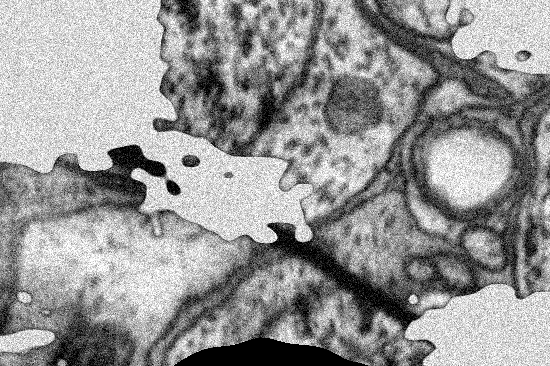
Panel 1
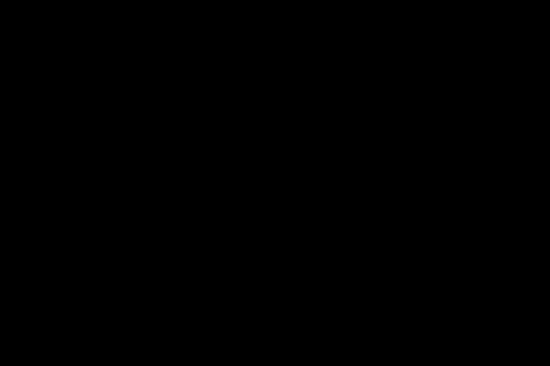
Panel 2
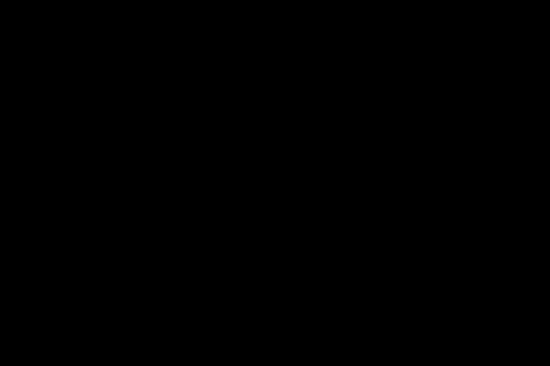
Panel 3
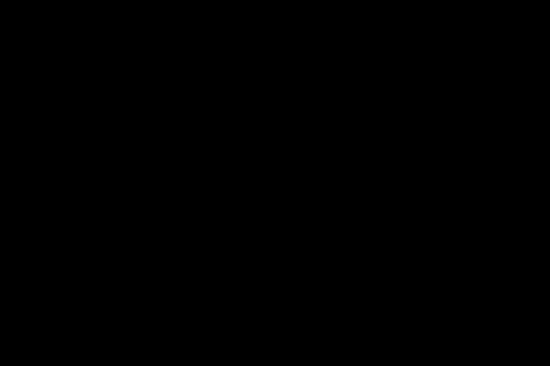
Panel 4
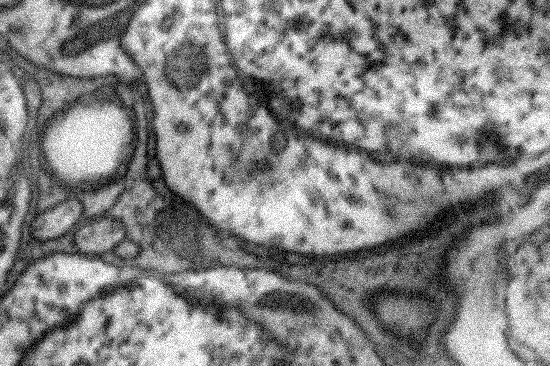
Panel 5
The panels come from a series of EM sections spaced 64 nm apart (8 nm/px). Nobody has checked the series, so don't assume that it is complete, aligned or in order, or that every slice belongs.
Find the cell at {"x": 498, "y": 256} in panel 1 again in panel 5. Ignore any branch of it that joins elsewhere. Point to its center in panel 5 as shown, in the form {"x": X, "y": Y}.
{"x": 55, "y": 224}

